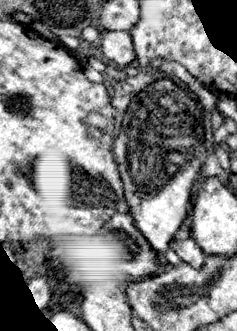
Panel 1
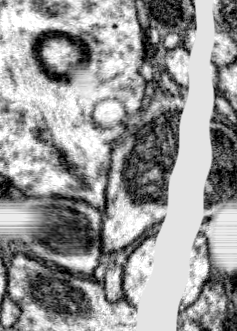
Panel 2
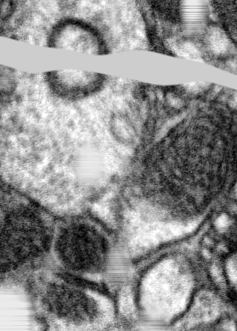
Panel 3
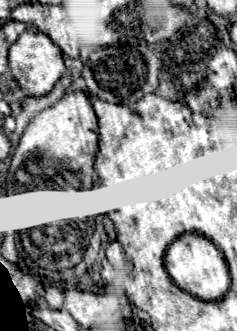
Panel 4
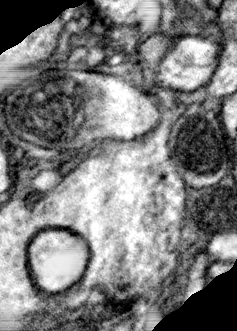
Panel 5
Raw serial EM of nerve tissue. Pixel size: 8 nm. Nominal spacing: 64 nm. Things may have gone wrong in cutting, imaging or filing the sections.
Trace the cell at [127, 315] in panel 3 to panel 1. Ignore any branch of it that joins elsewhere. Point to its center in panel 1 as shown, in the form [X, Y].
[190, 251]

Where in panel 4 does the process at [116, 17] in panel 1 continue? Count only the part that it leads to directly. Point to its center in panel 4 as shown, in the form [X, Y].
[62, 322]

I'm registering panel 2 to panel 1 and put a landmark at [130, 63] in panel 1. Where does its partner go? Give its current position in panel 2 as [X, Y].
[178, 87]

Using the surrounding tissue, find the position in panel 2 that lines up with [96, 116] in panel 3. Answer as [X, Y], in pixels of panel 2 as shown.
[76, 110]

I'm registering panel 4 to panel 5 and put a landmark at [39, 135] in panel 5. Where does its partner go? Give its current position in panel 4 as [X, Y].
[74, 251]

